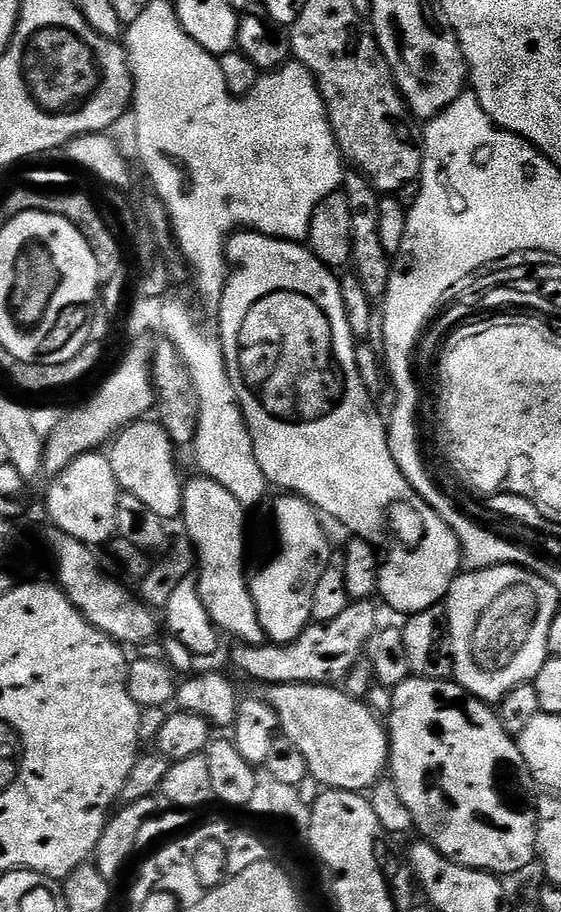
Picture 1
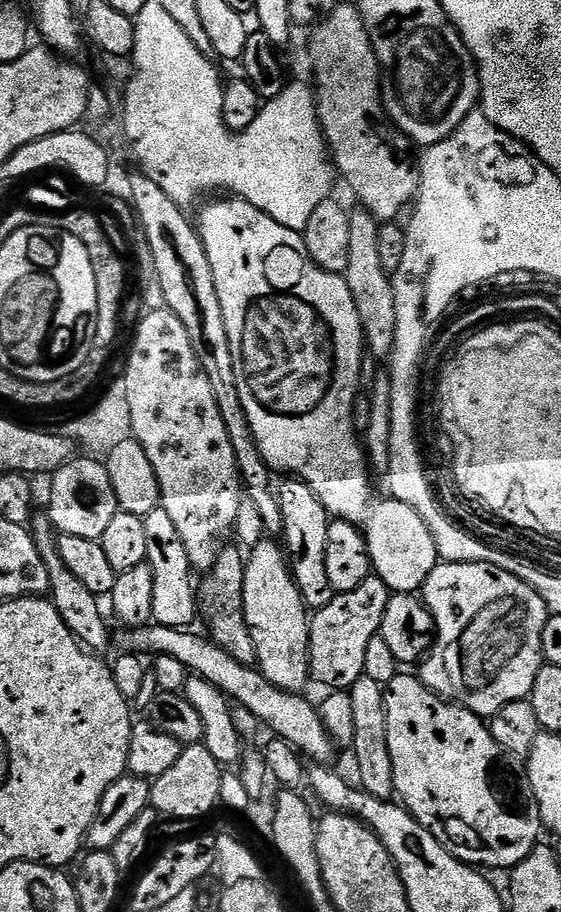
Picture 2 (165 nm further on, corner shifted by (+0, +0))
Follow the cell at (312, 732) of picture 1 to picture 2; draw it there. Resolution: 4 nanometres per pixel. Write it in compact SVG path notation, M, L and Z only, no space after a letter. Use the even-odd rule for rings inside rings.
M153 623L151 626L140 628L128 628L121 631L120 644L125 653L145 654L152 651L156 656L169 656L178 658L182 666L186 666L189 673L200 676L235 702L239 707L245 708L266 729L273 728L275 735L292 745L297 752L303 754L312 762L328 762L334 749L334 741L328 735L326 726L322 722L317 705L303 700L303 695L294 692L284 692L276 688L255 667L238 662L226 654L207 635L199 636L196 630L185 630L183 628L171 628Z

